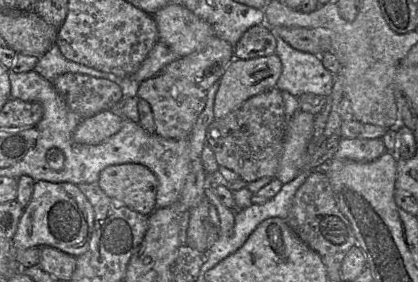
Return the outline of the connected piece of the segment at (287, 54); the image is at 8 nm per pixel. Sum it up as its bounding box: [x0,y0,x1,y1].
[275,37,335,97]

